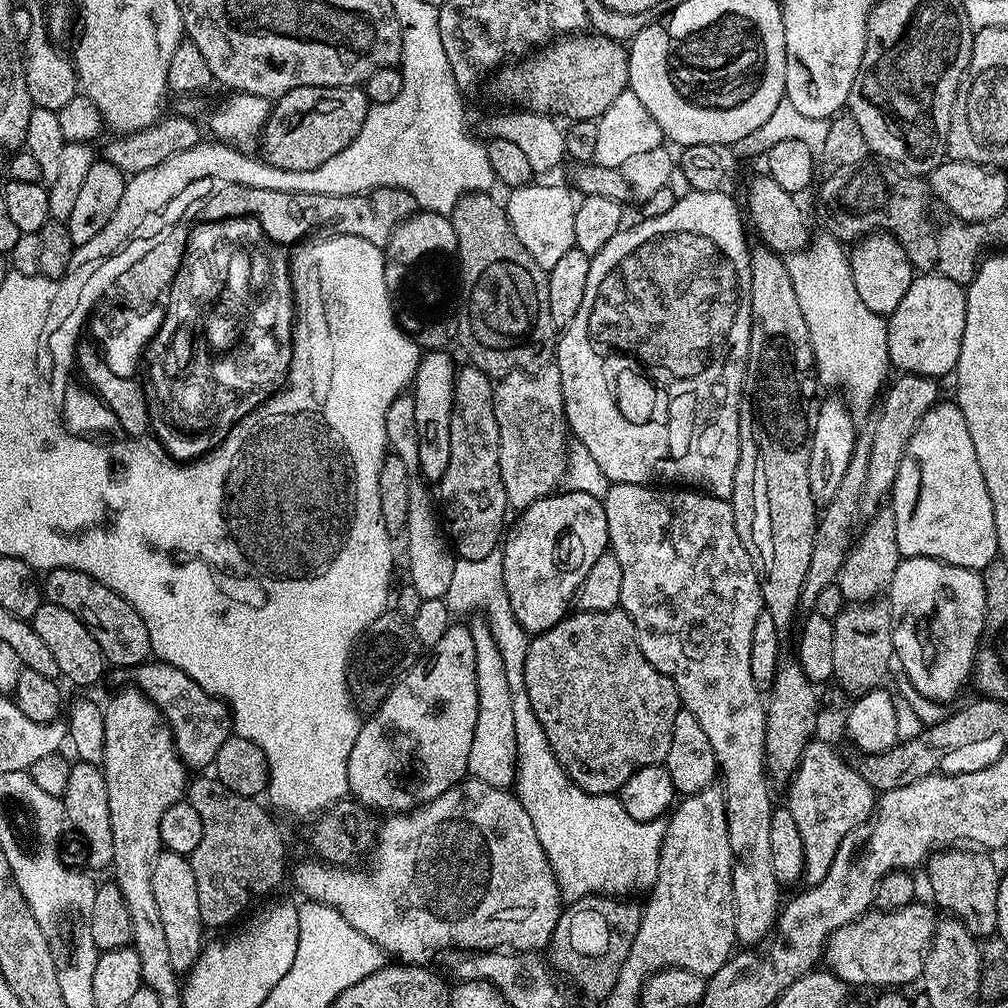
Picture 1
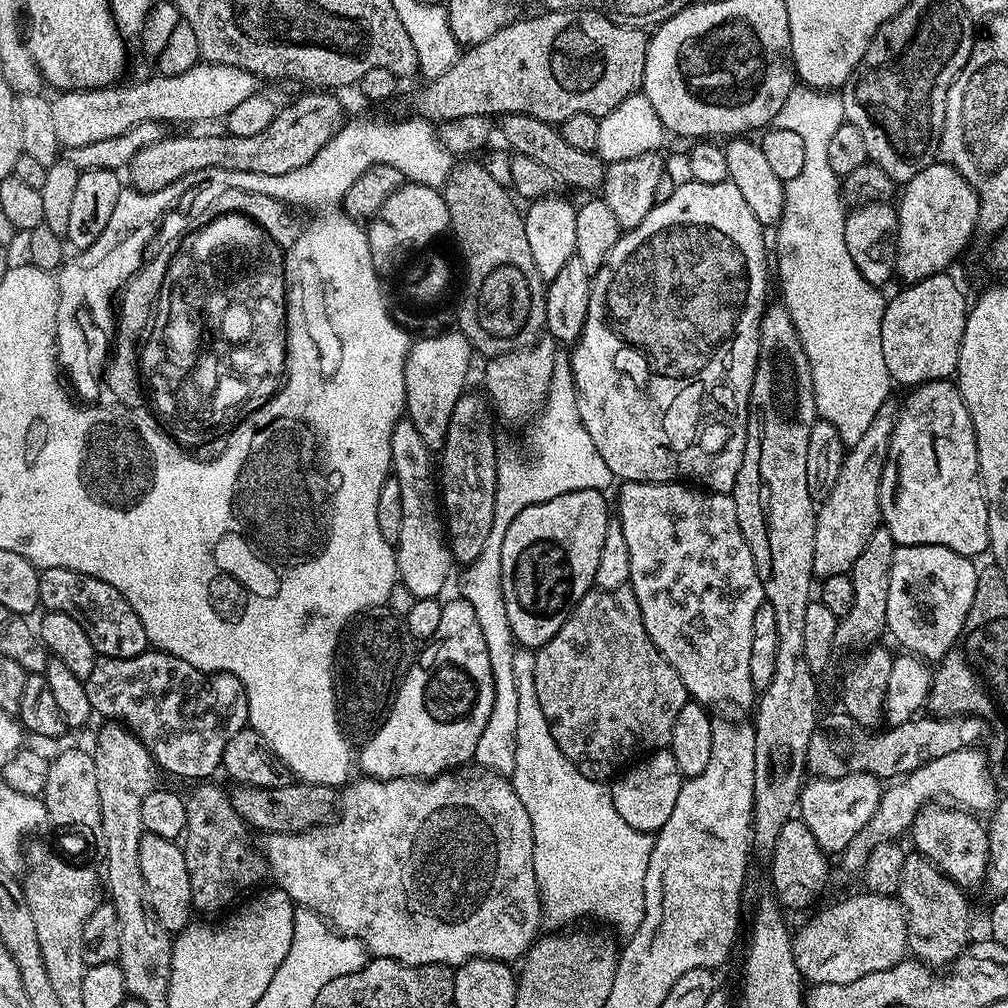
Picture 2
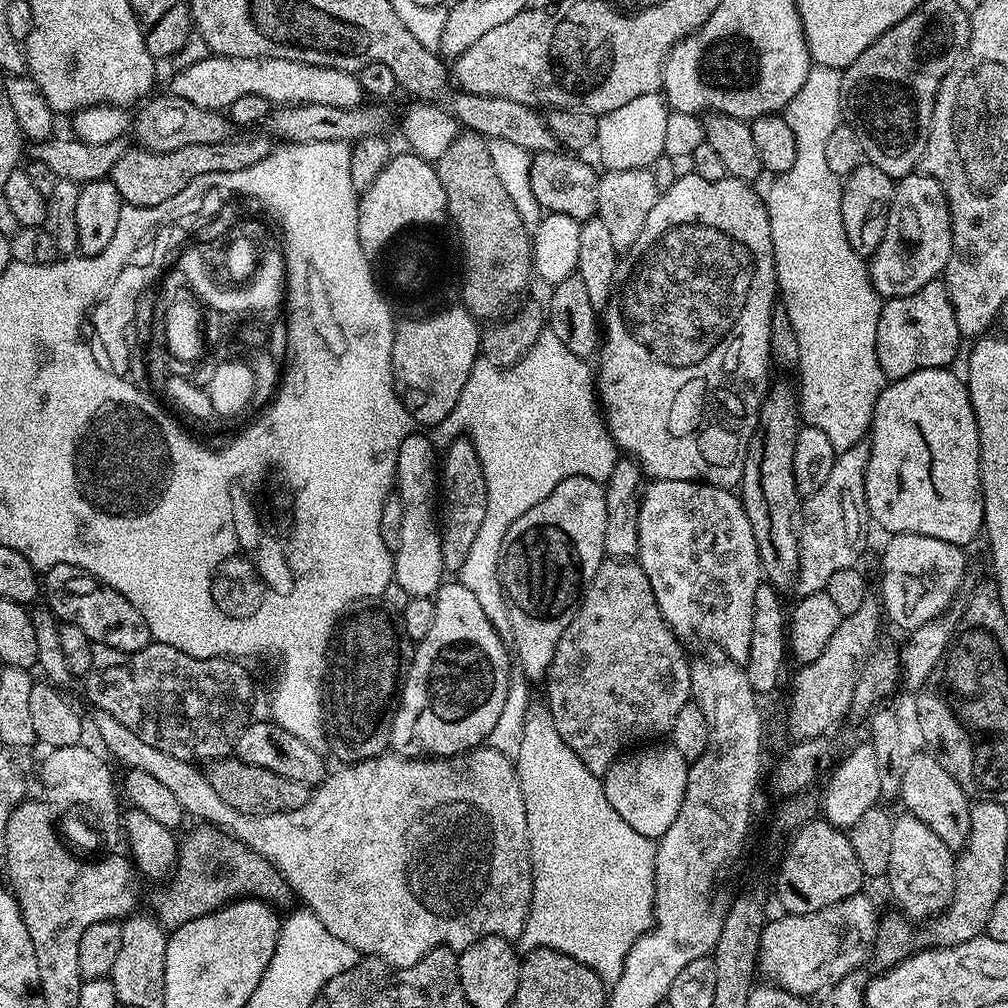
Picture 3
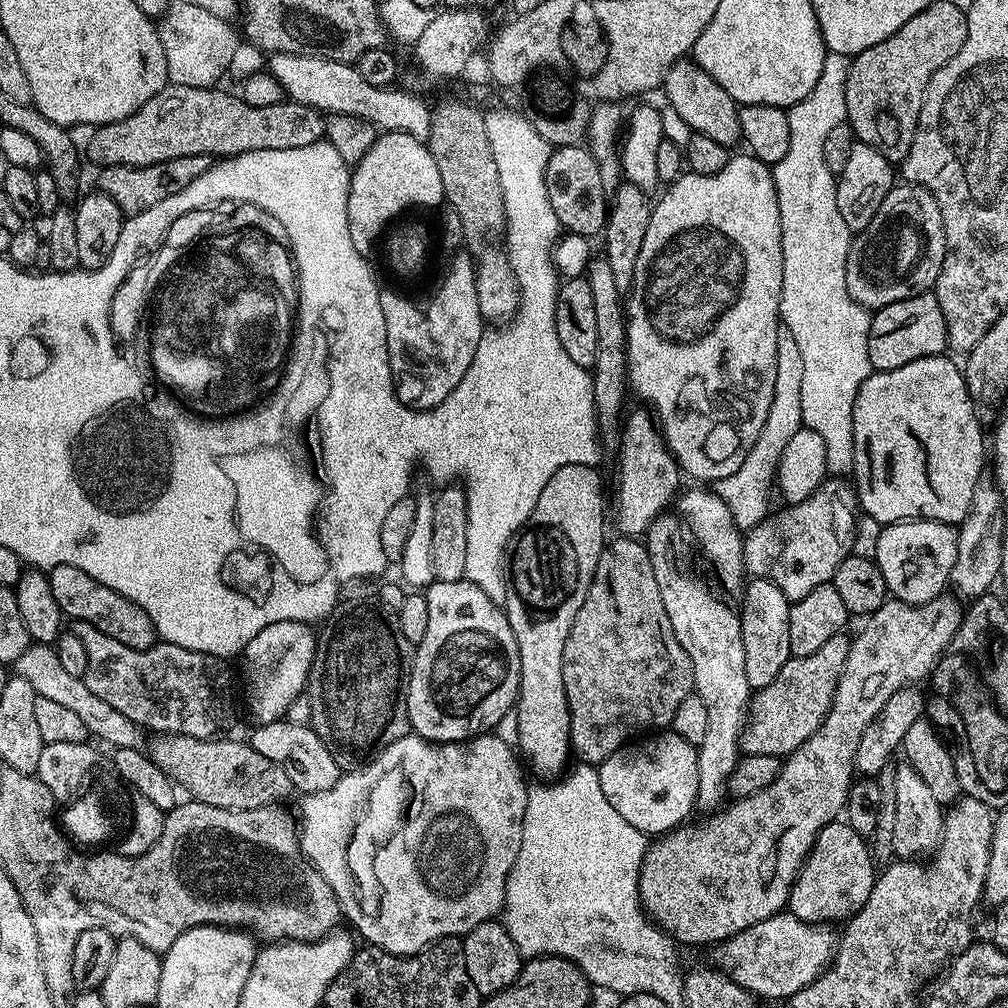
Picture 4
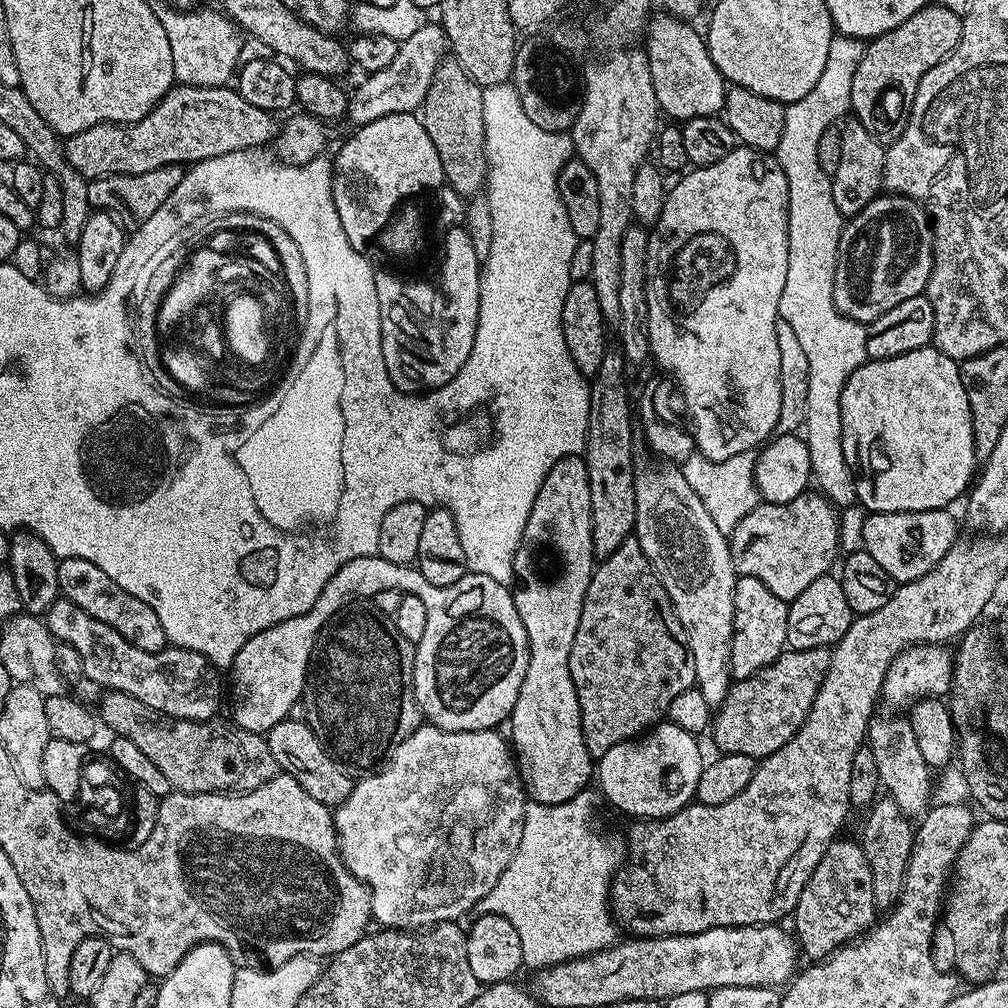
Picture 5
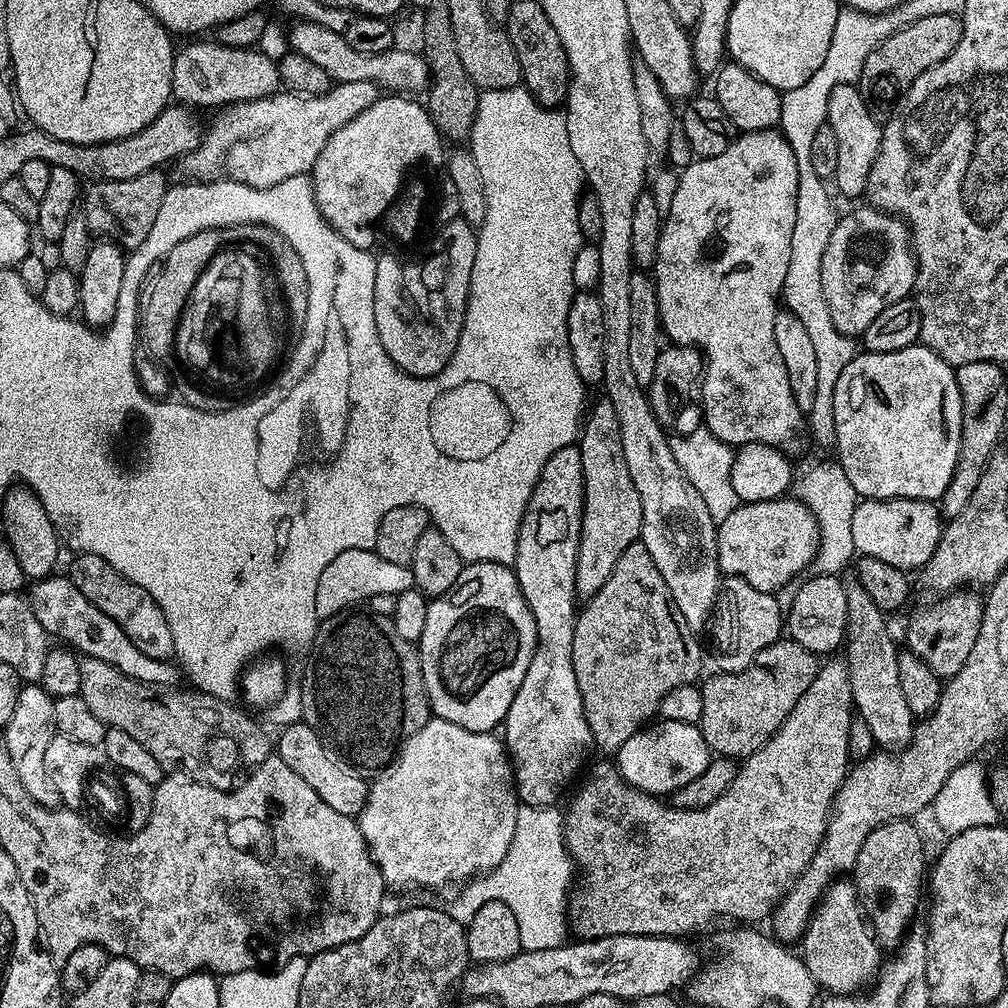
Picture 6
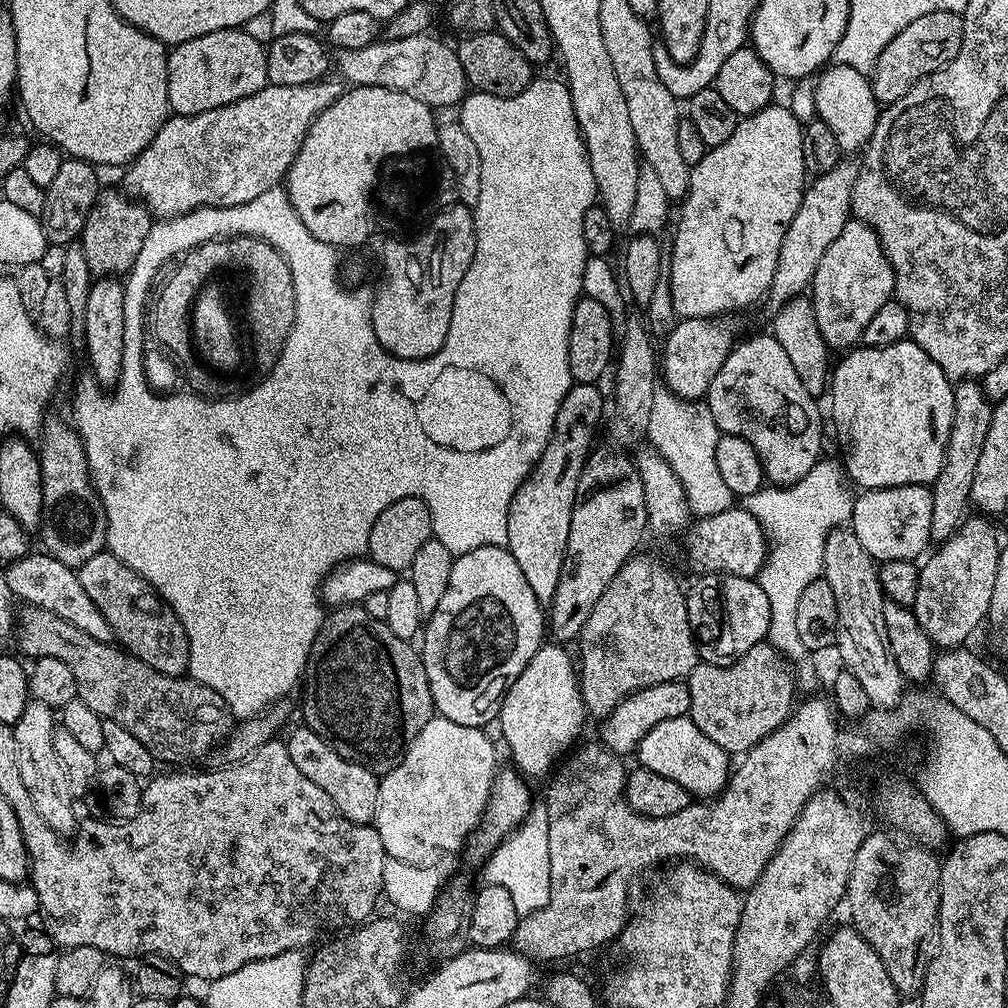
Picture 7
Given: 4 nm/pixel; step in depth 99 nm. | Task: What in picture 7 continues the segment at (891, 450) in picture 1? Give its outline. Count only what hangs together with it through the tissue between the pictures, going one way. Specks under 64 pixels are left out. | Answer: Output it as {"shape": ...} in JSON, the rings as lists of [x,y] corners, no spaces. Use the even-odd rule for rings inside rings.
{"shape":[[[733,506],[722,510],[722,514],[697,519],[687,529],[687,536],[688,560],[700,574],[759,577],[770,547],[758,518],[743,506]]]}

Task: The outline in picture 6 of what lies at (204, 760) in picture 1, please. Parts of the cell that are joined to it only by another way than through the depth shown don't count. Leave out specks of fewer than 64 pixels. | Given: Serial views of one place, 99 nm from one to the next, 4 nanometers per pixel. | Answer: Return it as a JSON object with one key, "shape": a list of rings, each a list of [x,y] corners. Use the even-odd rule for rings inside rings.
{"shape":[[[58,575],[37,579],[31,585],[30,603],[34,618],[42,622],[42,630],[46,630],[49,637],[56,639],[57,636],[60,639],[57,641],[71,646],[81,657],[102,658],[102,662],[122,670],[122,674],[134,678],[139,684],[151,684],[157,690],[172,690],[179,685],[176,683],[180,676],[182,680],[182,672],[172,660],[159,660],[150,658],[150,654],[142,654],[142,650],[138,650],[138,646],[126,638],[122,626],[118,626],[110,614],[98,610],[98,606],[94,606],[94,602],[90,602],[90,598],[86,598],[86,594],[82,594],[82,590],[78,590],[67,575]]]}

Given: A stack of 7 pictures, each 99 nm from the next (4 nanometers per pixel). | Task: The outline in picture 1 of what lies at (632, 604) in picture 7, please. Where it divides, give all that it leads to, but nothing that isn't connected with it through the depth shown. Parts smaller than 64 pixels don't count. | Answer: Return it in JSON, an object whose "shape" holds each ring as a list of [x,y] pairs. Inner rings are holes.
{"shape":[[[617,606],[610,610],[601,612],[573,611],[571,614],[558,621],[550,630],[537,632],[528,641],[526,650],[526,666],[524,667],[524,682],[526,684],[526,694],[530,696],[530,706],[558,758],[558,762],[564,767],[564,772],[579,788],[586,790],[595,796],[610,796],[619,793],[620,787],[642,766],[651,764],[664,764],[670,754],[670,738],[674,730],[674,718],[680,711],[682,705],[680,695],[670,678],[662,674],[650,662],[646,662],[646,654],[638,646],[638,638],[634,630],[634,622],[625,614],[623,608]]]}

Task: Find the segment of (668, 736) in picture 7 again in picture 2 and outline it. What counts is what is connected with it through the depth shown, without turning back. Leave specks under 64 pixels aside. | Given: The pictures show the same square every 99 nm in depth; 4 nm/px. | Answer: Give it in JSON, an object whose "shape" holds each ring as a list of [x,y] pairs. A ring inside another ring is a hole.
{"shape":[[[653,750],[631,766],[625,767],[611,781],[614,810],[618,810],[625,822],[634,826],[634,830],[655,834],[662,826],[666,826],[666,818],[670,818],[670,813],[674,811],[674,802],[678,802],[681,783],[678,762],[674,762],[671,750]]]}

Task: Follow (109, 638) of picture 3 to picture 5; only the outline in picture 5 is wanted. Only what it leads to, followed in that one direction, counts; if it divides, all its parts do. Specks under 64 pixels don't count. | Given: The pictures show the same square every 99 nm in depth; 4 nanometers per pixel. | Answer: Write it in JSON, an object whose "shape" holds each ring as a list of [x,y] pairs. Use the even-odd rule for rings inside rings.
{"shape":[[[66,558],[60,560],[57,566],[59,595],[65,600],[74,602],[74,606],[82,606],[90,618],[98,618],[98,622],[106,622],[126,642],[138,646],[138,650],[160,652],[168,644],[166,630],[162,630],[162,622],[158,622],[158,614],[150,610],[142,598],[134,598],[127,590],[122,590],[114,578],[109,578],[94,562],[86,562],[86,558]]]}

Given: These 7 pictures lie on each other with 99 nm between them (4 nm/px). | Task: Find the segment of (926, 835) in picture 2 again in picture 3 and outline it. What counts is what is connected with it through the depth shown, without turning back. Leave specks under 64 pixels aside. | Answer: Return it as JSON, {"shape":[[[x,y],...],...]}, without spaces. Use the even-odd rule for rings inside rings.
{"shape":[[[923,750],[915,756],[909,755],[905,774],[902,776],[902,784],[899,803],[904,803],[911,815],[917,816],[946,846],[953,850],[960,850],[967,845],[970,834],[970,818],[973,801],[968,793],[962,790],[962,786],[956,781],[943,763],[931,751]]]}

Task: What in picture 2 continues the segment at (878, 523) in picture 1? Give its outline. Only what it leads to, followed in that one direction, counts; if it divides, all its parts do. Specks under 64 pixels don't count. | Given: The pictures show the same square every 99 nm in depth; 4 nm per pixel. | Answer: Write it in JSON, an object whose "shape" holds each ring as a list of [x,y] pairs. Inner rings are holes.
{"shape":[[[881,526],[870,534],[870,542],[866,542],[866,550],[858,554],[858,558],[852,563],[851,577],[854,584],[854,606],[850,606],[850,614],[839,617],[834,634],[836,648],[856,648],[861,646],[872,646],[877,643],[880,635],[885,635],[888,619],[886,618],[886,602],[888,601],[888,591],[890,590],[890,566],[897,549],[896,543],[890,538],[887,528]]]}

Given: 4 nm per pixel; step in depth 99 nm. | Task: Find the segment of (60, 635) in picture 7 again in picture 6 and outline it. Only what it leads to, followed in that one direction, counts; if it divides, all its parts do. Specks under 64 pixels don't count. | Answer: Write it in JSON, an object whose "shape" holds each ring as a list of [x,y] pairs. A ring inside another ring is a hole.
{"shape":[[[102,658],[81,659],[82,686],[80,697],[90,706],[90,711],[108,728],[123,730],[131,734],[141,746],[146,746],[154,758],[158,758],[161,764],[171,766],[181,773],[187,774],[193,780],[202,780],[205,784],[216,784],[223,776],[228,776],[241,764],[244,770],[251,770],[257,764],[261,764],[268,756],[273,755],[274,744],[268,741],[268,736],[247,716],[249,713],[243,707],[235,708],[235,703],[223,700],[217,696],[211,696],[199,690],[192,692],[180,692],[181,690],[157,690],[151,684],[139,684],[134,678],[122,674],[108,662],[102,662]]]}

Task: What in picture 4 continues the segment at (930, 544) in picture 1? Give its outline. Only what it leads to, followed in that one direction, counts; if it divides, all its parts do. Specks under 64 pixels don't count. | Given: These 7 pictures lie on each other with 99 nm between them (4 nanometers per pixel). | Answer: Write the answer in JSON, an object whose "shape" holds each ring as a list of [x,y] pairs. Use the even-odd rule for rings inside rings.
{"shape":[[[947,355],[931,356],[930,358],[918,358],[914,362],[906,362],[906,366],[898,366],[898,370],[886,370],[885,372],[873,371],[871,376],[862,382],[858,394],[854,398],[854,466],[852,472],[854,479],[854,491],[859,507],[872,520],[877,520],[877,525],[900,524],[904,520],[937,520],[943,524],[959,526],[966,518],[970,510],[970,502],[974,502],[974,486],[978,486],[980,477],[985,475],[984,452],[986,456],[986,436],[980,429],[980,420],[976,417],[978,411],[970,390],[964,381],[964,374],[959,363],[947,360]]]}

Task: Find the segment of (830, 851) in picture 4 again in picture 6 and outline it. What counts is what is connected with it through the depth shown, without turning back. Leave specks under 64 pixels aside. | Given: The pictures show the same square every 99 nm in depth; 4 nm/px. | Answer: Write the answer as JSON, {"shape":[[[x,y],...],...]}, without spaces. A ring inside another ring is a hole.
{"shape":[[[837,878],[829,884],[821,896],[816,910],[812,914],[812,920],[808,923],[808,929],[802,937],[802,959],[806,970],[815,978],[817,985],[827,993],[838,996],[851,996],[859,993],[865,986],[871,985],[879,976],[882,967],[881,945],[878,943],[866,917],[863,908],[860,907],[860,896],[856,893],[855,883],[848,878]]]}

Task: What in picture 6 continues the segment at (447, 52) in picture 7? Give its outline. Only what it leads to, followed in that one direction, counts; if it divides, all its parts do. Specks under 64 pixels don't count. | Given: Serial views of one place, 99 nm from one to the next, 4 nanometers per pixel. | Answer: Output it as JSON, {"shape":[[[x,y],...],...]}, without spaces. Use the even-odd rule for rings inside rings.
{"shape":[[[305,20],[293,25],[288,32],[291,51],[303,54],[306,58],[310,58],[310,62],[322,66],[322,70],[326,70],[326,74],[330,74],[335,83],[374,82],[381,89],[395,90],[400,94],[423,93],[430,83],[428,63],[419,51],[407,52],[406,49],[400,48],[401,46],[394,46],[389,52],[382,54],[362,54],[359,50],[351,48],[343,32],[326,30],[326,26],[314,26],[314,22]]]}

